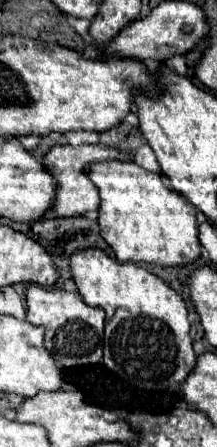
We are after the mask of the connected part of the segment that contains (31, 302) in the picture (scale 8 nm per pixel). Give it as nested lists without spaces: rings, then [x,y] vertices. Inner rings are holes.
[[[30,284],[26,290],[28,312],[26,320],[46,330],[46,350],[52,352],[60,368],[90,366],[102,360],[104,340],[104,310],[88,306],[78,292],[46,290],[38,284]]]

